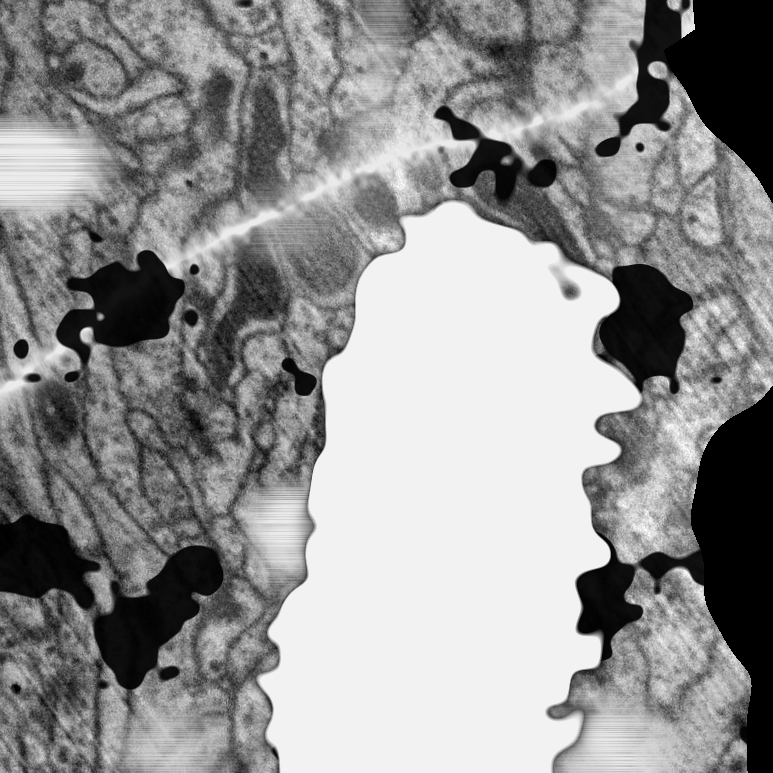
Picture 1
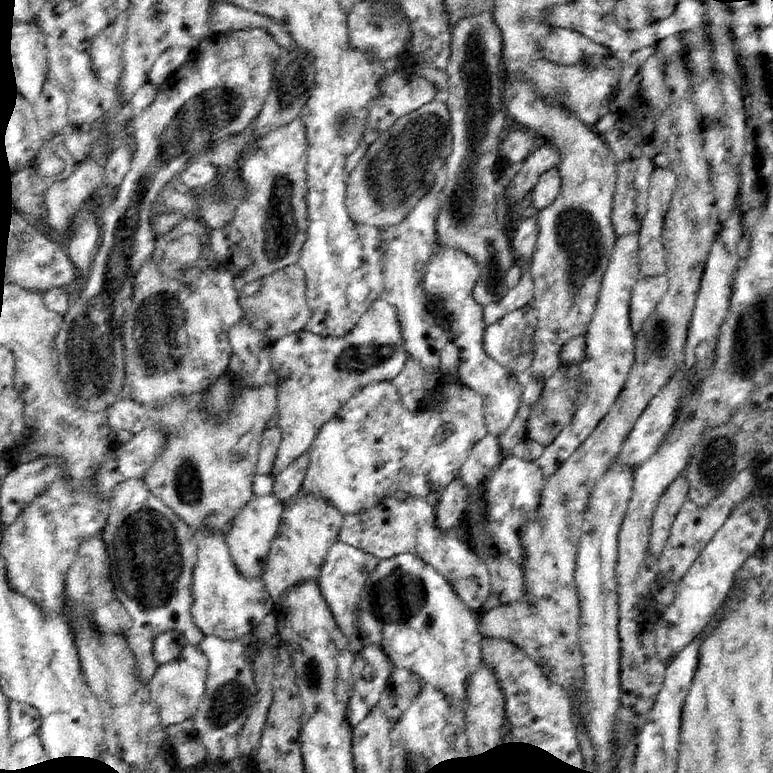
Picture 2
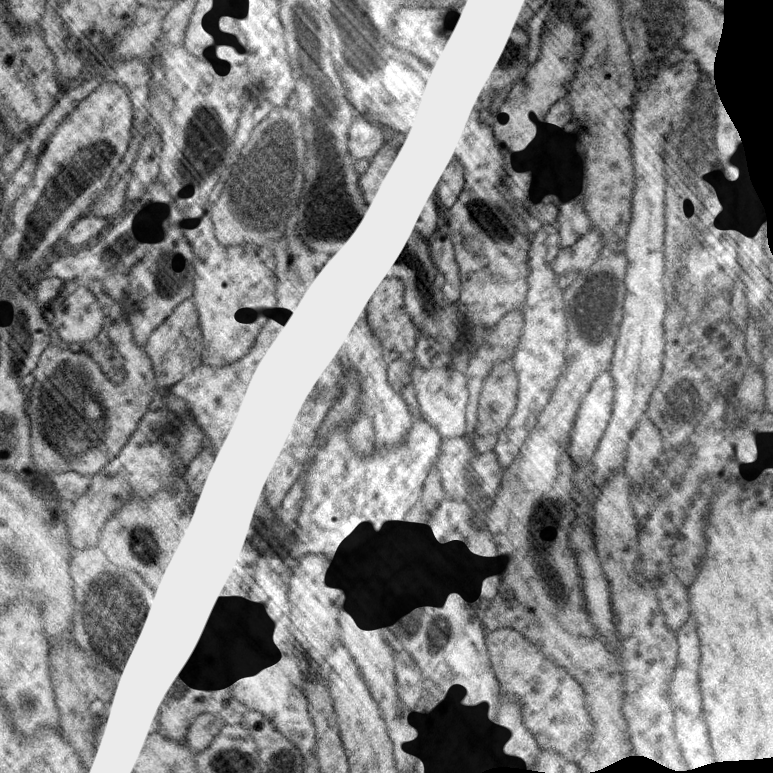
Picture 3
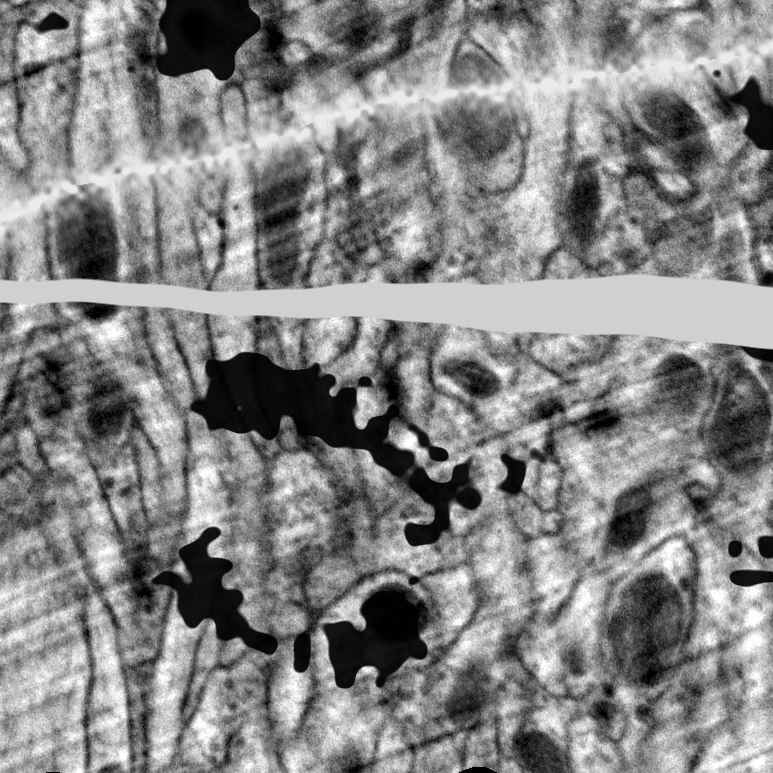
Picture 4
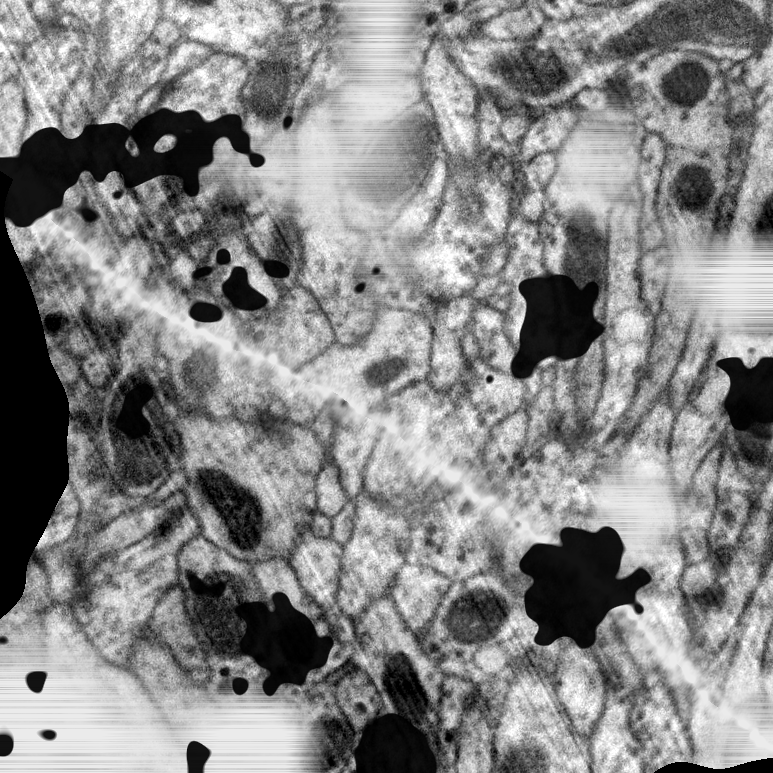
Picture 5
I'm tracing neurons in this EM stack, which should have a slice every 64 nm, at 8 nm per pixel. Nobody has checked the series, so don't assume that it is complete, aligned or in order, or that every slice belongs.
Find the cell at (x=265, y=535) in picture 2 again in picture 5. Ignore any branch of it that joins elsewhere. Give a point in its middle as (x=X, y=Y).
(x=318, y=561)

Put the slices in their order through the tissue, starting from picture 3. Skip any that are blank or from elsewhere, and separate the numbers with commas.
3, 1, 2, 4, 5

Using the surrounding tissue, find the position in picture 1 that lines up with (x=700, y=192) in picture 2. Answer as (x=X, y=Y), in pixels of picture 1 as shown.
(x=40, y=256)

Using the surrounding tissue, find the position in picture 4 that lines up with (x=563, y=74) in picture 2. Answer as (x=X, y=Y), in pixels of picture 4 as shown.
(x=349, y=8)

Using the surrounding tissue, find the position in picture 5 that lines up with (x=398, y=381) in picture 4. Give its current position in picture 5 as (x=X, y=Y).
(x=461, y=375)

